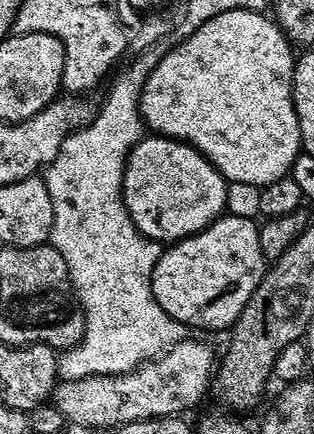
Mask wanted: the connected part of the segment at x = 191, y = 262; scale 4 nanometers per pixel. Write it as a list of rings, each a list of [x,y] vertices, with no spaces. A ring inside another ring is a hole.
[[[225,213],[198,234],[161,250],[152,274],[152,292],[156,303],[188,328],[227,332],[258,289],[265,270],[257,220]]]

